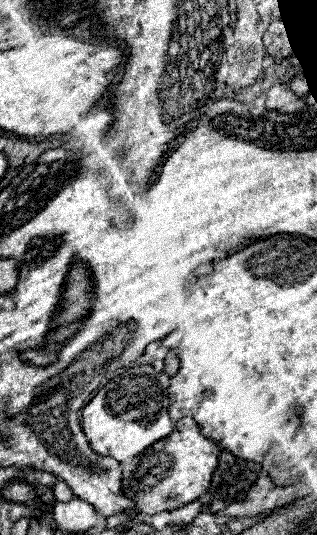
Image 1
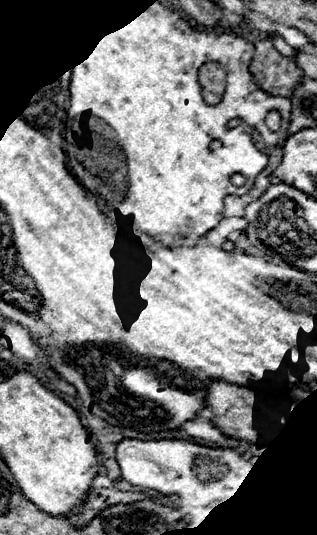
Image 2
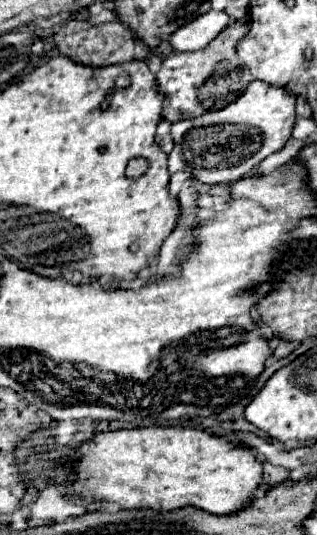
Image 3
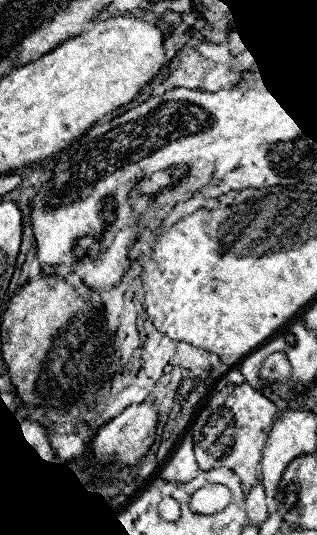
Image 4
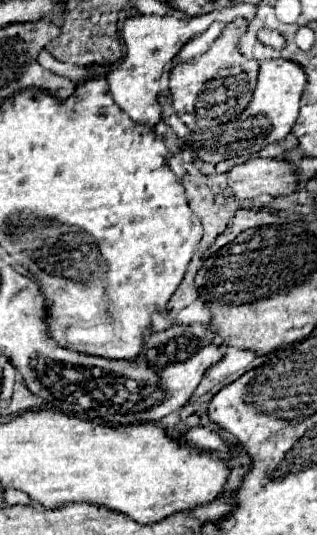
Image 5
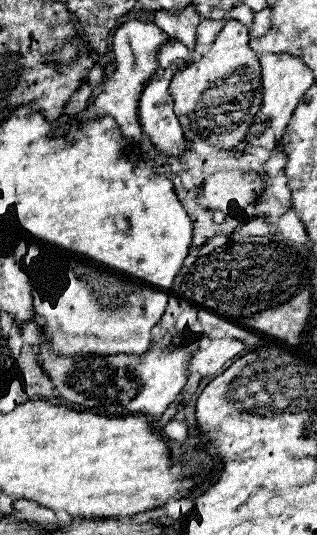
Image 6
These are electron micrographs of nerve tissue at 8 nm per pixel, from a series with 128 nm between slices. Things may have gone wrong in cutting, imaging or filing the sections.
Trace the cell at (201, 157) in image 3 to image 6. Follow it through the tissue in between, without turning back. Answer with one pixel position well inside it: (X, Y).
(285, 81)

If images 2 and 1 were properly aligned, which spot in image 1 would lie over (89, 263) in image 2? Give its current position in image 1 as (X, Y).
(192, 204)

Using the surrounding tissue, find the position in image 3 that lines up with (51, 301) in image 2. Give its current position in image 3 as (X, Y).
(110, 369)

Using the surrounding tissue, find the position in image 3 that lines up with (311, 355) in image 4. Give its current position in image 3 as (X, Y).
(97, 86)

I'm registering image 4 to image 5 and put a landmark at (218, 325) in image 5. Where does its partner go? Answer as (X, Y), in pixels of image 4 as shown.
(82, 268)

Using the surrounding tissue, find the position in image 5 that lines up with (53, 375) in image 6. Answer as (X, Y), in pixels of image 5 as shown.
(50, 385)

